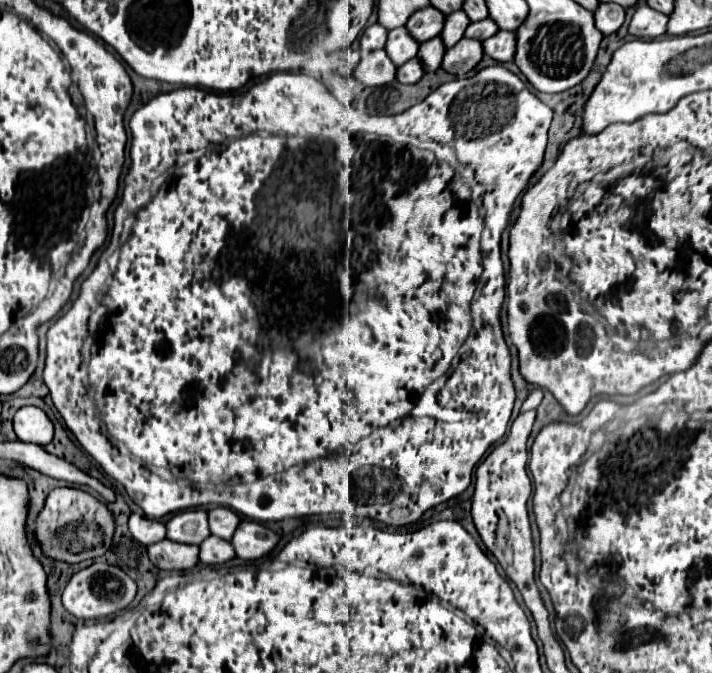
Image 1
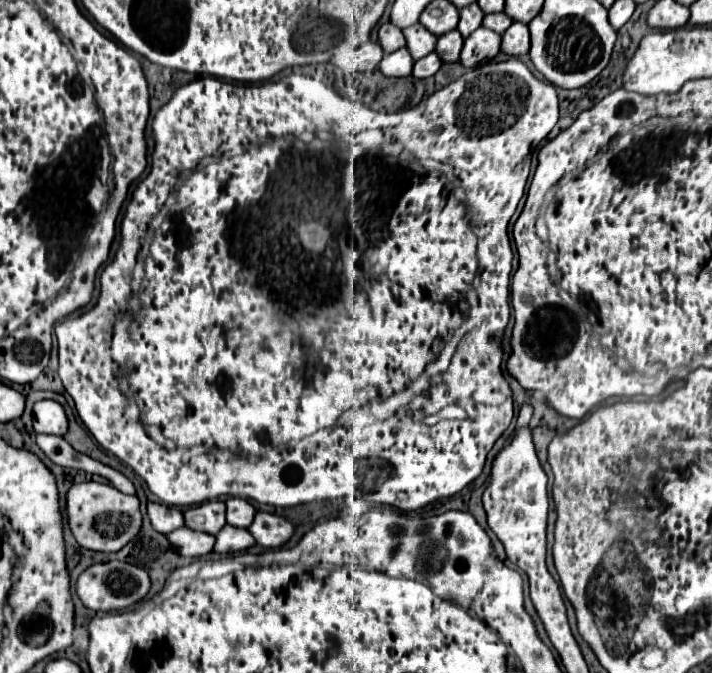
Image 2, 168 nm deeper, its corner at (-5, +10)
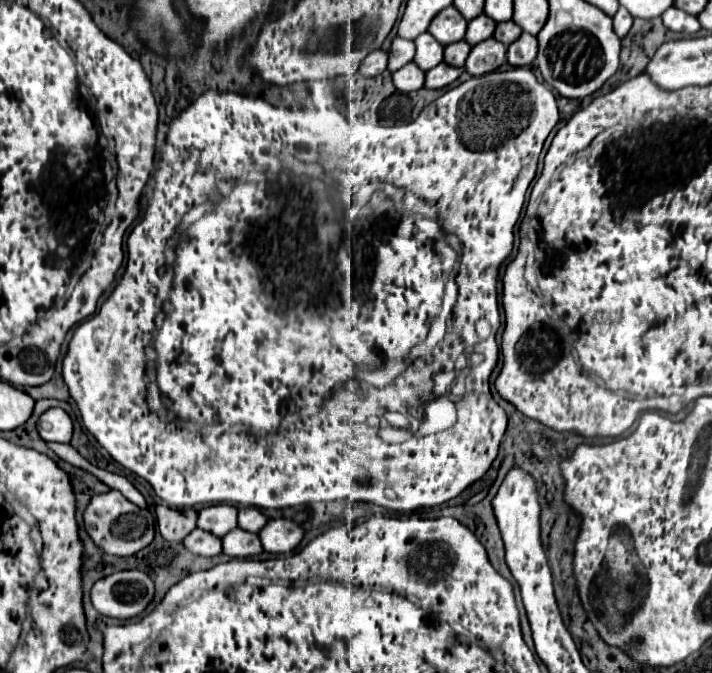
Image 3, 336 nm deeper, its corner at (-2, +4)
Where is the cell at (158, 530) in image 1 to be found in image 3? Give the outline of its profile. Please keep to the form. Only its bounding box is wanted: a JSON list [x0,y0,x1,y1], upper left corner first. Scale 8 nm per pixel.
[156,506,196,542]

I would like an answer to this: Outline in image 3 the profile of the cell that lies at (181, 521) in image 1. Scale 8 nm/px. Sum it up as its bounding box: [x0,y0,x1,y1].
[196,504,236,538]

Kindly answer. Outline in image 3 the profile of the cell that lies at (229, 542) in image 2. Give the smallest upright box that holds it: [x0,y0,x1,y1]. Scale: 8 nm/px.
[222,528,262,558]

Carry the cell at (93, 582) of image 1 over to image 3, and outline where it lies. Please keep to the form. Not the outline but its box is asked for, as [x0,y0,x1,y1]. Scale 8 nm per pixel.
[92,570,154,620]

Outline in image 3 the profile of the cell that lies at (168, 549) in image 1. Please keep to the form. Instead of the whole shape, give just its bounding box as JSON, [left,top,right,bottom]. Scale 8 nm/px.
[182,530,222,556]

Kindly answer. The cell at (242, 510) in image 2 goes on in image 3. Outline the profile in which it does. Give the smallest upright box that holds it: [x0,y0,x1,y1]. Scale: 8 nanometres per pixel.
[238,508,268,532]

